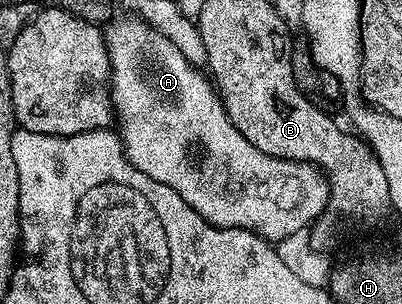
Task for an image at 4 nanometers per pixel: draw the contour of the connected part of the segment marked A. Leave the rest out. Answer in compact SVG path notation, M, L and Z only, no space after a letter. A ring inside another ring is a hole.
M114 18L103 31L109 54L115 123L131 165L147 173L151 181L175 189L195 213L216 227L238 227L270 241L312 228L330 198L329 181L323 172L311 163L280 159L255 149L235 129L216 86L193 68L196 66L166 35L160 35L144 19L132 18Z

